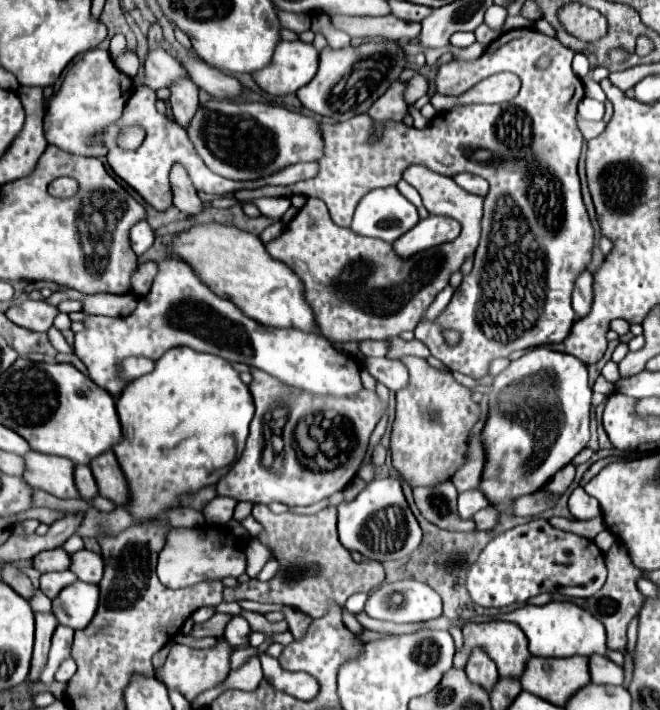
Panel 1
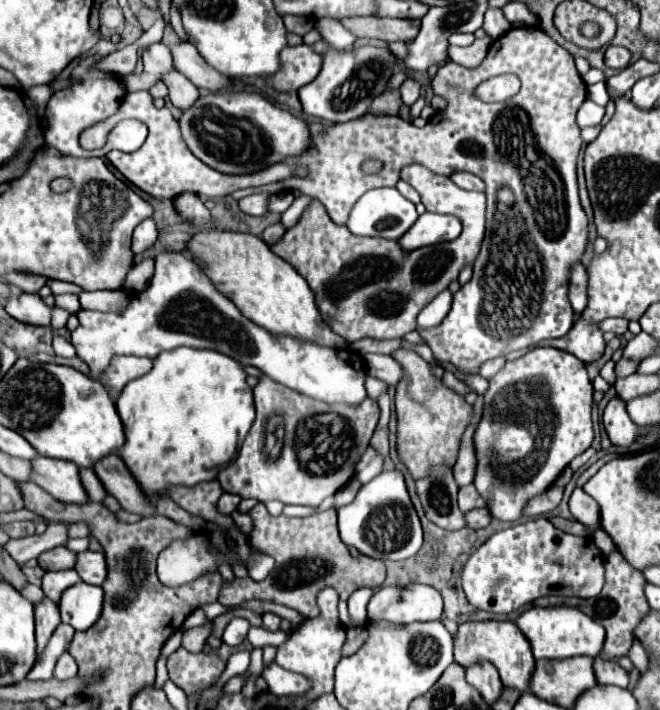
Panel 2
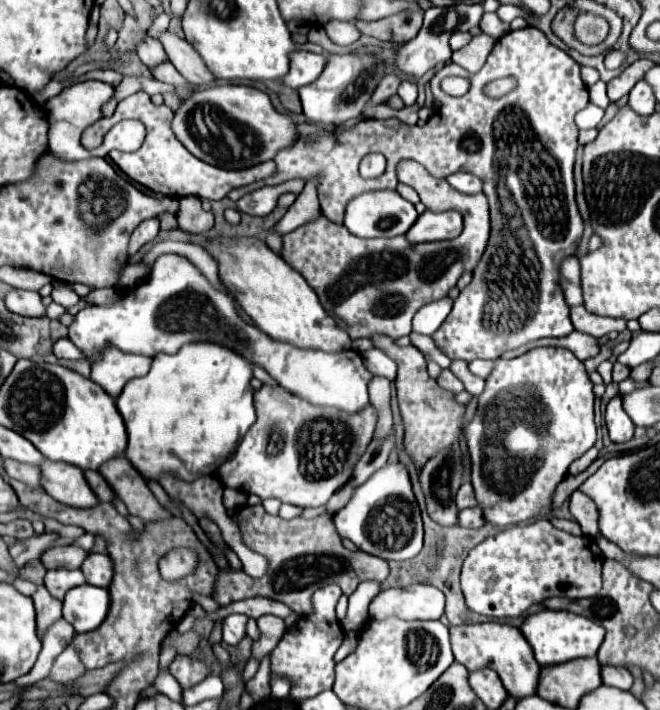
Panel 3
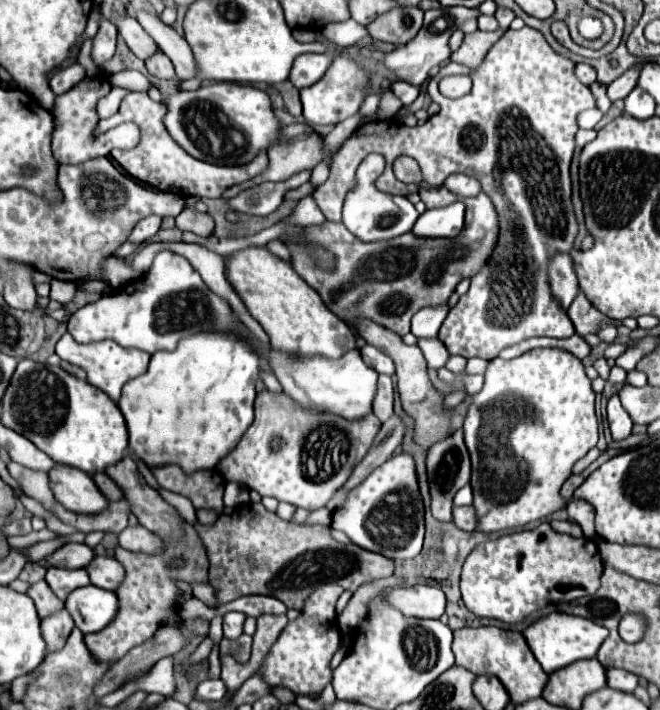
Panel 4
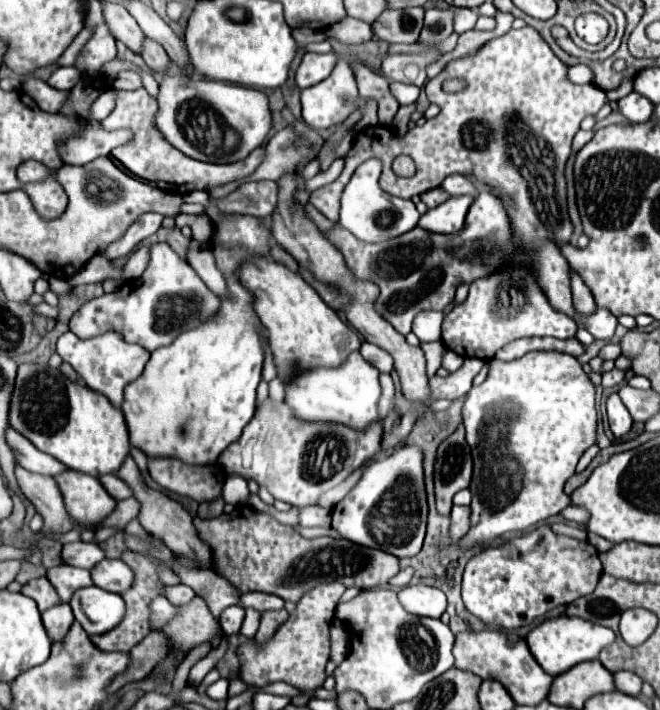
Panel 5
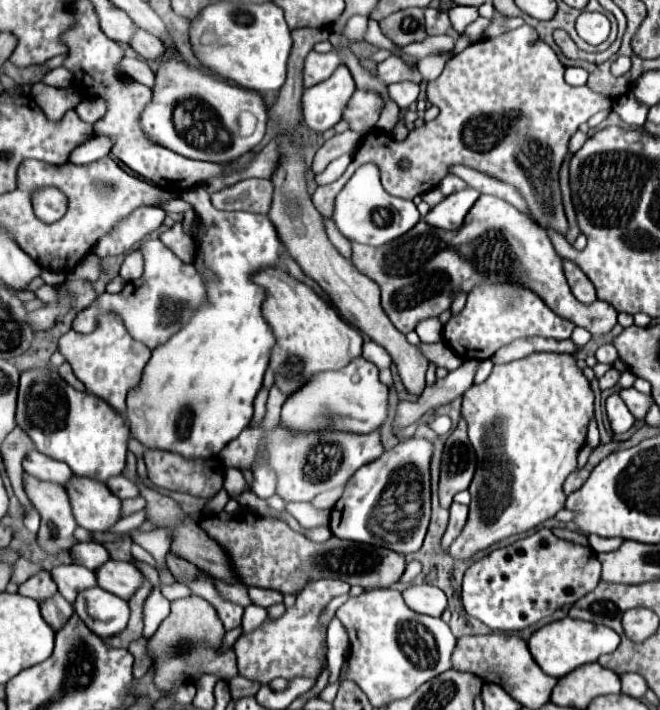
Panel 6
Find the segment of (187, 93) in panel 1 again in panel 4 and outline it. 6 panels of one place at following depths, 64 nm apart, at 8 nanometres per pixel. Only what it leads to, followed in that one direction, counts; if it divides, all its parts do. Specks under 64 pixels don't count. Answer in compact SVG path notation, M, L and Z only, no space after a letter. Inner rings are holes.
M156 50L156 52L146 60L146 68L148 68L148 72L150 72L152 76L156 76L156 78L172 80L172 78L176 76L170 58L168 58L162 50Z

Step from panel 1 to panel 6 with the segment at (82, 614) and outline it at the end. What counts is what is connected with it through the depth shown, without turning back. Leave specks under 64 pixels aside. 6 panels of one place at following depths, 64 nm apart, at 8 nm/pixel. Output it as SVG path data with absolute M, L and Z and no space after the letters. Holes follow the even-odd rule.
M98 586L94 590L82 590L74 602L74 608L86 626L90 626L90 630L94 630L100 638L120 634L130 620L128 602Z

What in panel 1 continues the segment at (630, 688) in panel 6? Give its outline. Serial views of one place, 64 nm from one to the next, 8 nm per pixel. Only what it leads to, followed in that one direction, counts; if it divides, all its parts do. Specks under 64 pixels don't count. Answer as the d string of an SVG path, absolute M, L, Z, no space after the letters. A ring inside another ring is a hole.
M594 654L594 658L590 658L590 676L594 684L624 684L624 670L600 654Z

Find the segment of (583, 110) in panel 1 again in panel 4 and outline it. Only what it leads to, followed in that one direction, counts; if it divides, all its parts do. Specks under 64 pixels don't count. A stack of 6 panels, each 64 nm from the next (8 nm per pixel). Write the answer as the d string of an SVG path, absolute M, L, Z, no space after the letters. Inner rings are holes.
M594 108L594 110L586 110L586 112L582 112L580 116L578 116L578 126L580 128L594 128L598 122L600 122L600 118L602 118L602 112L598 110L598 108Z

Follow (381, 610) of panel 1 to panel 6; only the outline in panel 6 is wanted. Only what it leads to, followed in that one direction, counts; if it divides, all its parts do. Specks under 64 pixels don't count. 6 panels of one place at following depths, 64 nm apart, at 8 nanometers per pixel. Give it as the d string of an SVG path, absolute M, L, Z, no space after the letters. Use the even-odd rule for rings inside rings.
M430 584L422 586L410 586L402 592L404 602L418 614L428 614L428 616L442 616L446 610L446 594Z

